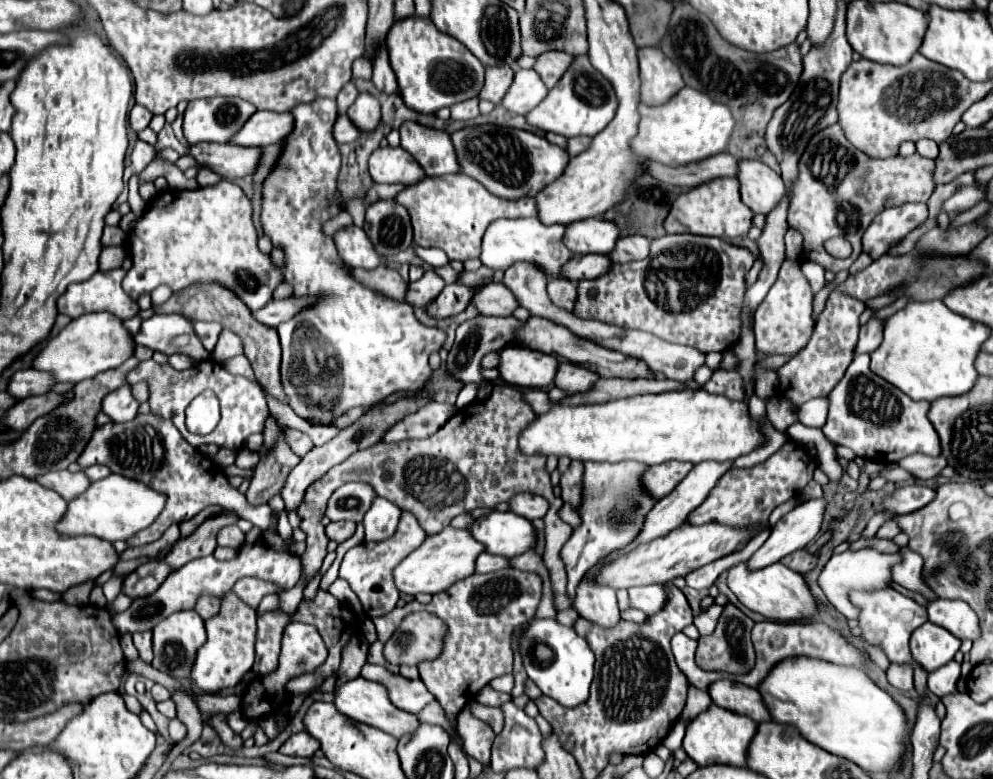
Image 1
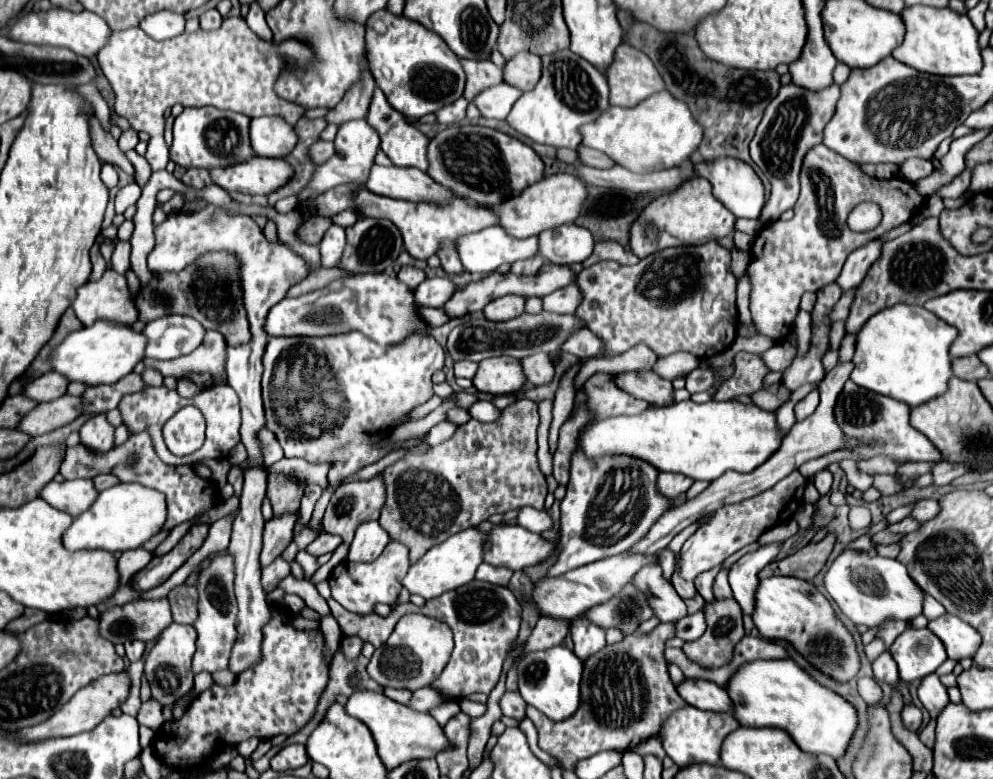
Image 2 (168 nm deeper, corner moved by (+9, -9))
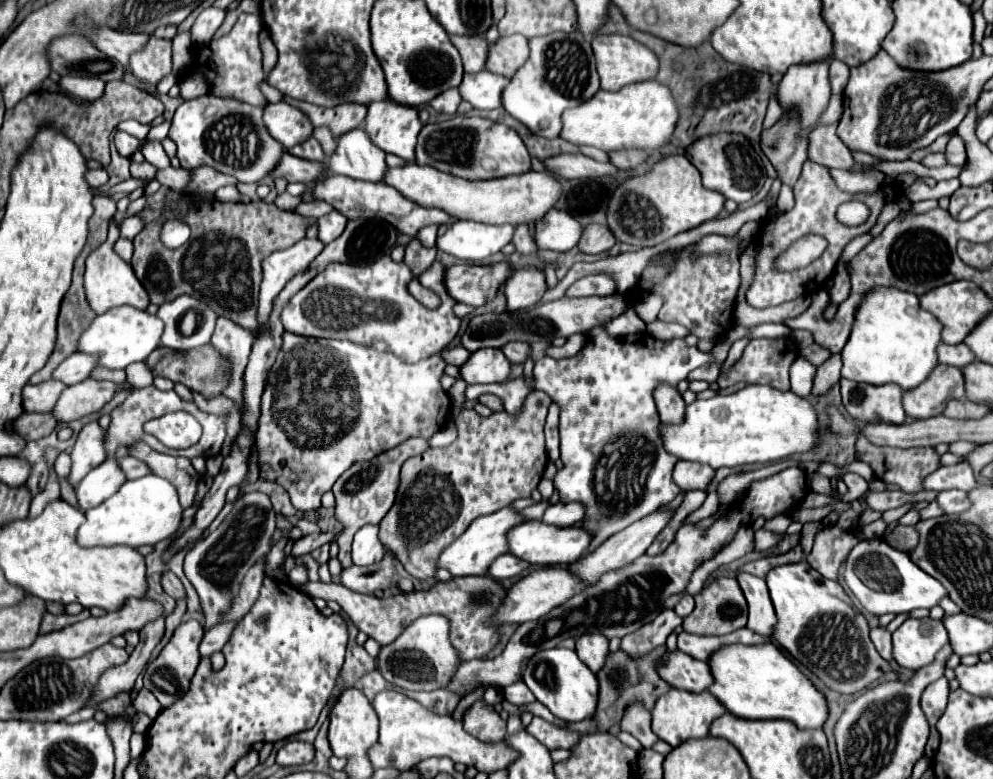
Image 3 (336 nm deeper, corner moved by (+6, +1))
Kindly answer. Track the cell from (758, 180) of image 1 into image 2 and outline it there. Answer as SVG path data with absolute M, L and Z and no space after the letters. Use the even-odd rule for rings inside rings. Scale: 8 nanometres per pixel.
M724 157L724 159L698 163L698 165L694 165L694 169L698 175L706 177L712 183L714 197L718 201L722 201L724 207L730 209L736 217L746 217L746 219L758 219L760 217L760 211L764 207L764 185L748 163L744 163L740 159Z

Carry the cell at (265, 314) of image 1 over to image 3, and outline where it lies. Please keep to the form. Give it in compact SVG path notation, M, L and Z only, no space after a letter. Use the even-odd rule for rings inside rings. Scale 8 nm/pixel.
M383 255L369 265L331 263L323 273L311 279L307 287L291 297L281 313L281 321L285 325L285 331L291 331L295 335L347 339L357 345L373 347L377 351L395 353L401 361L415 363L443 351L459 333L461 319L453 313L453 305L457 301L449 297L443 285L443 273L445 265L441 261L433 261L431 267L417 277L423 287L435 291L441 297L441 307L429 311L409 293L407 287L415 275L403 261L395 263L389 255Z

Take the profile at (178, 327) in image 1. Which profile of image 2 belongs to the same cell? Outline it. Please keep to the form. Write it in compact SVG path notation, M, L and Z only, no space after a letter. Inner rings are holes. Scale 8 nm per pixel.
M168 315L150 321L142 333L148 339L144 357L168 361L192 353L202 343L206 329L192 317Z

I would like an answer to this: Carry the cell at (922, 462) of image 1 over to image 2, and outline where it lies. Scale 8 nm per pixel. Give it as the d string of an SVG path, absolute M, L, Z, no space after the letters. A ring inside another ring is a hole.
M938 461L932 467L932 477L934 477L934 485L948 485L952 479L964 475L968 469L964 465L954 465L954 463L946 463L946 461Z

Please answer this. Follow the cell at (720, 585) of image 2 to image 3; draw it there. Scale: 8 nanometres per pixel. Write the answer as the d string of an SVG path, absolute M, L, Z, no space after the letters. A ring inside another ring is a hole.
M765 527L757 529L755 531L755 551L767 551L775 545L779 545L783 541L783 533L773 533L773 531L767 531Z

